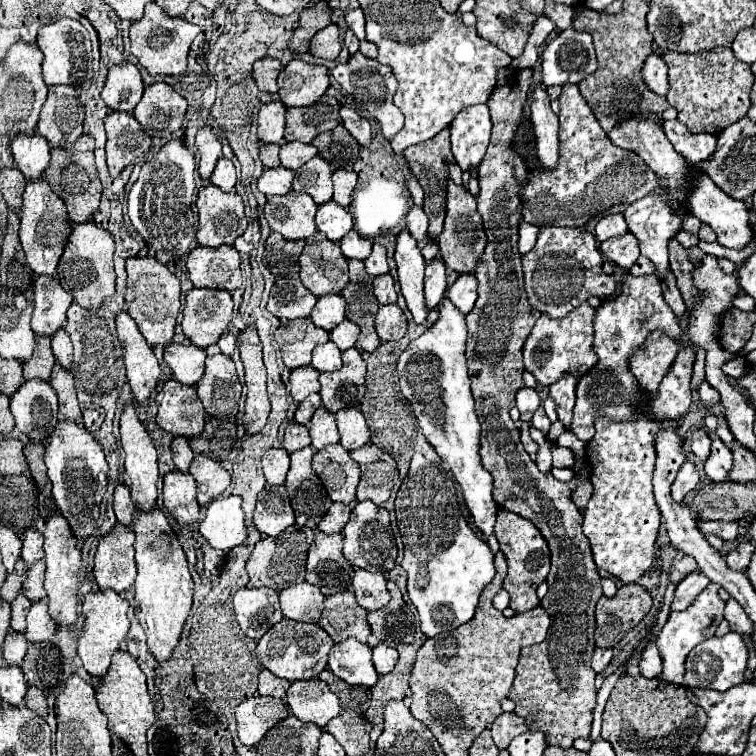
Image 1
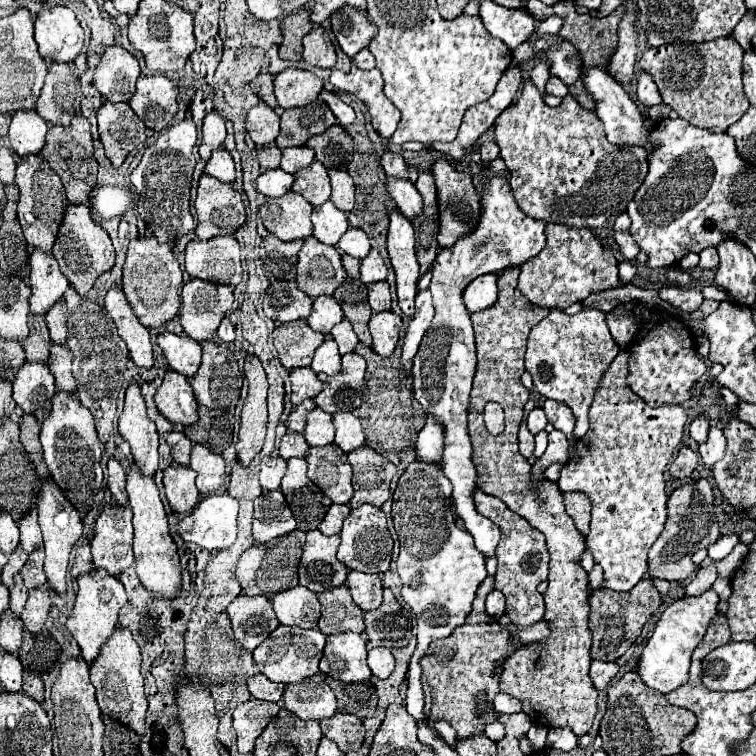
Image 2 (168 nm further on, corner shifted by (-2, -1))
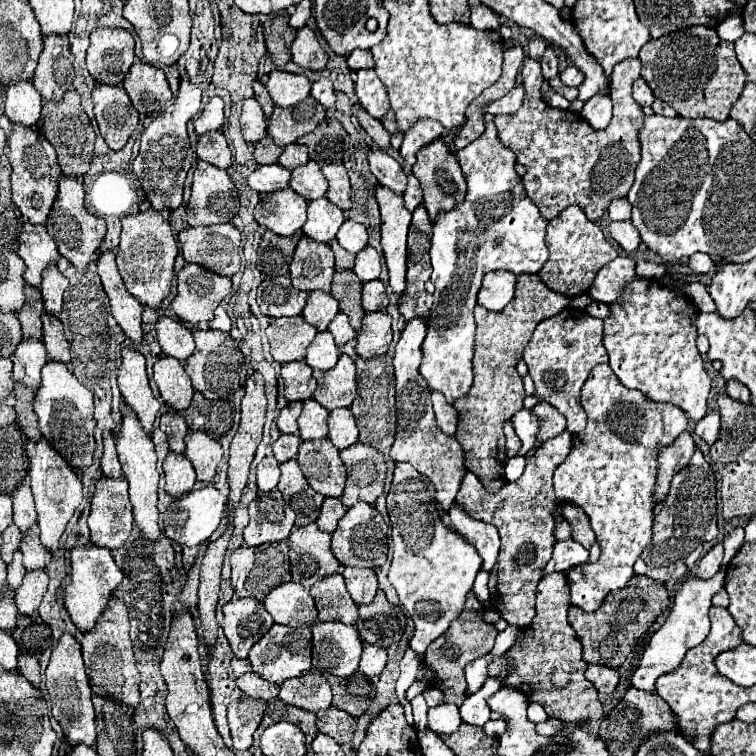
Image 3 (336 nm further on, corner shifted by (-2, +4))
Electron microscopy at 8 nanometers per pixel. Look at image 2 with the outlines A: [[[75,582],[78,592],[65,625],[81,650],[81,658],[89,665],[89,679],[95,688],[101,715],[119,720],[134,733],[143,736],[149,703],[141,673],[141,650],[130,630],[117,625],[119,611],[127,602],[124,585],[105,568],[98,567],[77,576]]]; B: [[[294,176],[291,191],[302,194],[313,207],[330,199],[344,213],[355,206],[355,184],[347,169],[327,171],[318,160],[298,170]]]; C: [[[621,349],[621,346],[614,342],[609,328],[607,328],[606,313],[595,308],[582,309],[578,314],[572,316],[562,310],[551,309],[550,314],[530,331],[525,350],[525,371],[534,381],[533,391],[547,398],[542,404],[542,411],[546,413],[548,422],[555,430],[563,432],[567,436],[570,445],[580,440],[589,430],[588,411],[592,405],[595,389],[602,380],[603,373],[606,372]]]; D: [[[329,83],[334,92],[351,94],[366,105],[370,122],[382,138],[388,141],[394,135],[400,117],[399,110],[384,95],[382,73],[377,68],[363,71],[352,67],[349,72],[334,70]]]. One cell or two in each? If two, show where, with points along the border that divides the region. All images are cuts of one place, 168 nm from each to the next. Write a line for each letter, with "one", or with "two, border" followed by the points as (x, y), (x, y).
A: two, border (117, 625), (101, 644), (97, 655), (88, 664)
B: two, border (328, 171), (330, 185), (330, 198)
C: two, border (547, 399), (556, 399), (562, 402), (573, 413), (574, 427), (572, 435), (575, 440)
D: one

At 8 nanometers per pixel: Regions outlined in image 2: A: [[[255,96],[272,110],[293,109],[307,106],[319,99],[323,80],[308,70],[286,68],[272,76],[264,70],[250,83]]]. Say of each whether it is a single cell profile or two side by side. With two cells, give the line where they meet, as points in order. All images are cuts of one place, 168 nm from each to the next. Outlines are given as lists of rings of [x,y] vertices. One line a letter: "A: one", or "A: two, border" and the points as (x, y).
A: two, border (273, 76), (272, 91), (279, 109)

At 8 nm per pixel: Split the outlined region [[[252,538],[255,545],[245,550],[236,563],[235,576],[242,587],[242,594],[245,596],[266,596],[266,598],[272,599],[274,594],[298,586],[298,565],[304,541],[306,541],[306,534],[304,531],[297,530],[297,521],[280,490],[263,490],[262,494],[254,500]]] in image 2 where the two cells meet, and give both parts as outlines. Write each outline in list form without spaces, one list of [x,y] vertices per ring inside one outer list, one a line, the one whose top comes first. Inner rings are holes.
[[[263,490],[253,503],[252,538],[255,545],[270,543],[297,529],[297,521],[280,490]]]
[[[294,530],[287,536],[281,536],[270,543],[253,545],[238,558],[236,563],[236,580],[245,596],[266,596],[272,599],[274,594],[299,585],[298,565],[302,548],[306,541],[304,531]]]

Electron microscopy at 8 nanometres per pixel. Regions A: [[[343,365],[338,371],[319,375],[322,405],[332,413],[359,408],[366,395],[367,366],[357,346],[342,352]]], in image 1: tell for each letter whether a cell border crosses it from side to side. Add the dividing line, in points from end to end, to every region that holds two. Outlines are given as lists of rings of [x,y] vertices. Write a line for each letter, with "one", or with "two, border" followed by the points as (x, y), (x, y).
A: one

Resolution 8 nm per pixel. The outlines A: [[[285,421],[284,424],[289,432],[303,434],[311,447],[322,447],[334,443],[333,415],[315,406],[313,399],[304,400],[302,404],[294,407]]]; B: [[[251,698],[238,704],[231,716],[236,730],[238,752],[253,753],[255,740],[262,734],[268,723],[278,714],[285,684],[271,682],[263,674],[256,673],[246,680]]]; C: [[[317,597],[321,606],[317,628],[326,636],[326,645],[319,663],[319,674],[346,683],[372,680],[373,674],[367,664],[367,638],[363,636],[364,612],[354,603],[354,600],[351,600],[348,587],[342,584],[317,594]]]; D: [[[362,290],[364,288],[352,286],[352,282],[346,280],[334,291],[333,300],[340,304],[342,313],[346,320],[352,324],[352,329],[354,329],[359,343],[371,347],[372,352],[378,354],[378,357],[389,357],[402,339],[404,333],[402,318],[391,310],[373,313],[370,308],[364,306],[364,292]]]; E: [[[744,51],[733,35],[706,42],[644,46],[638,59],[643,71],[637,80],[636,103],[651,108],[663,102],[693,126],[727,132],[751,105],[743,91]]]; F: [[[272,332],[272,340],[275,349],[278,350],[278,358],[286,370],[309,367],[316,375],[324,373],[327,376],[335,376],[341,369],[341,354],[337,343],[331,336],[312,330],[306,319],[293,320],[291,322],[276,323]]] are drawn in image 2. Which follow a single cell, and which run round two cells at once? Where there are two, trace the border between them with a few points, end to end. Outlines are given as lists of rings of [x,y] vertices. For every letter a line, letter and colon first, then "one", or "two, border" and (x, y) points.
A: two, border (315, 407), (305, 415), (305, 425), (302, 432)
B: two, border (251, 697), (265, 700), (279, 703)
C: two, border (362, 634), (347, 630), (326, 636)
D: two, border (372, 312), (367, 321), (368, 331), (372, 340), (371, 346)
E: two, border (642, 71), (645, 71), (651, 77), (662, 101)
F: two, border (326, 336), (315, 350), (309, 367)

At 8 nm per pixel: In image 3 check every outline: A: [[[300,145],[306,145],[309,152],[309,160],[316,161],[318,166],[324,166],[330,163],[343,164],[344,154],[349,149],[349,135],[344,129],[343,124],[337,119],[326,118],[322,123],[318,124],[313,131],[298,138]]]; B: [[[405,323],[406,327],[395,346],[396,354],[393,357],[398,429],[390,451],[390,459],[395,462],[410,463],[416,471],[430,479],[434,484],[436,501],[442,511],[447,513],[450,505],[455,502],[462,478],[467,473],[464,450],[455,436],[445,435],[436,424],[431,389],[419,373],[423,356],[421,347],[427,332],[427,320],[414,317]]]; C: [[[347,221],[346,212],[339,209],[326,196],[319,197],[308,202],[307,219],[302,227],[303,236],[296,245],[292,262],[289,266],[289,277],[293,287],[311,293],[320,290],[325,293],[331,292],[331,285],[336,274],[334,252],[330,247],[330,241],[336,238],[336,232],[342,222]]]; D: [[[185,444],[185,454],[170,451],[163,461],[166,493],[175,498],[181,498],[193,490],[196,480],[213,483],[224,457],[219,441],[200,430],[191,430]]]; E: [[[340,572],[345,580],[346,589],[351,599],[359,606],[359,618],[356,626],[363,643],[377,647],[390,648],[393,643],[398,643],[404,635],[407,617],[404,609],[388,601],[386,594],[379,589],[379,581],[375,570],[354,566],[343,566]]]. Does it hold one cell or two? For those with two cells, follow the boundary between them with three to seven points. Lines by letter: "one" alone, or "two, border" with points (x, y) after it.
A: one
B: one
C: two, border (303, 235), (305, 234), (319, 242), (326, 242), (328, 244)
D: two, border (185, 454), (185, 457), (194, 469), (197, 479)
E: two, border (379, 590), (369, 603), (358, 605)

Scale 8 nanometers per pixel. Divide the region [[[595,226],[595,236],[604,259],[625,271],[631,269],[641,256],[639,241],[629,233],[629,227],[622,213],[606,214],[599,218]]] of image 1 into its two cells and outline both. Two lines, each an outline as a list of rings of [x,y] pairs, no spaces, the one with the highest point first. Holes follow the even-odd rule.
[[[622,213],[606,214],[604,217],[599,218],[597,222],[595,236],[599,243],[629,233],[628,224]]]
[[[632,233],[603,241],[599,244],[599,249],[604,259],[620,266],[625,271],[631,269],[641,256],[638,238]]]

